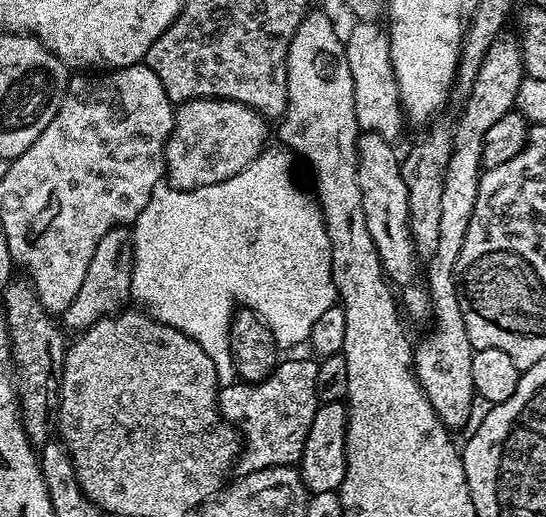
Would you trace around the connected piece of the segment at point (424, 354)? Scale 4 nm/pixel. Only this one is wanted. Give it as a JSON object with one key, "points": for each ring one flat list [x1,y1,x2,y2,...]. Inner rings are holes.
{"points":[[501,36,490,44,478,76,463,99,464,111,454,125,450,164,442,180,442,205,438,231,438,248,434,256,427,259,428,282,426,289,430,303,432,331,419,343,415,343,412,352,412,365,416,379,424,394,430,400,434,412,444,421,445,426,455,428,464,426,472,414,472,398,477,397,474,388,474,376,470,376,473,349,470,336,466,336,466,324,462,320,462,308,456,291,456,265,458,252,462,252,462,240,466,240,466,228,470,228,470,216,474,216,474,200,478,200,478,184,482,173,482,144,486,132,502,116,513,113,518,84,525,77,524,61,519,41,515,37]]}

